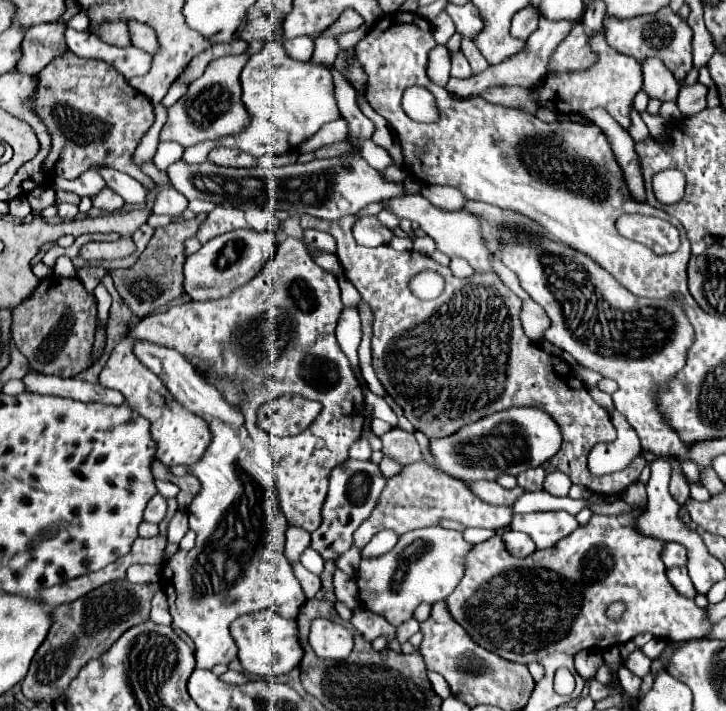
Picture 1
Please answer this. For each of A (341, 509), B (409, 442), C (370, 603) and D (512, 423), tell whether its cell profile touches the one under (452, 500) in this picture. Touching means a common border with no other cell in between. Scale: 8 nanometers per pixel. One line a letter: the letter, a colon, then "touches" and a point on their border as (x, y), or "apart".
A: touches (370, 512)
B: touches (412, 462)
C: touches (418, 528)
D: touches (452, 472)

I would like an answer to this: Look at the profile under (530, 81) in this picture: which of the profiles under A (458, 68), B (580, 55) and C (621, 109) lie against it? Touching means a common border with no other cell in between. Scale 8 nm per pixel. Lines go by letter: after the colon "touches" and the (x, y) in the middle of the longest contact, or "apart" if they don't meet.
A: touches (461, 78)
B: touches (557, 47)
C: touches (535, 99)

